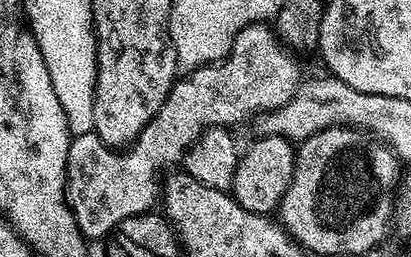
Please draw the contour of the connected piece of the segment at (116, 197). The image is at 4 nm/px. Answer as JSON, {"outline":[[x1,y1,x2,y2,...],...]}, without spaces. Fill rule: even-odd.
{"outline":[[253,23,237,34,223,59,178,78,159,113,128,147,108,147,92,130,72,136,67,153,65,197,86,240,104,240,119,221,152,212,163,191,159,176,176,168,208,127,233,129,236,123,245,123,249,118,250,122,258,115,287,105,303,82,297,59,300,58,287,50,272,26]]}

